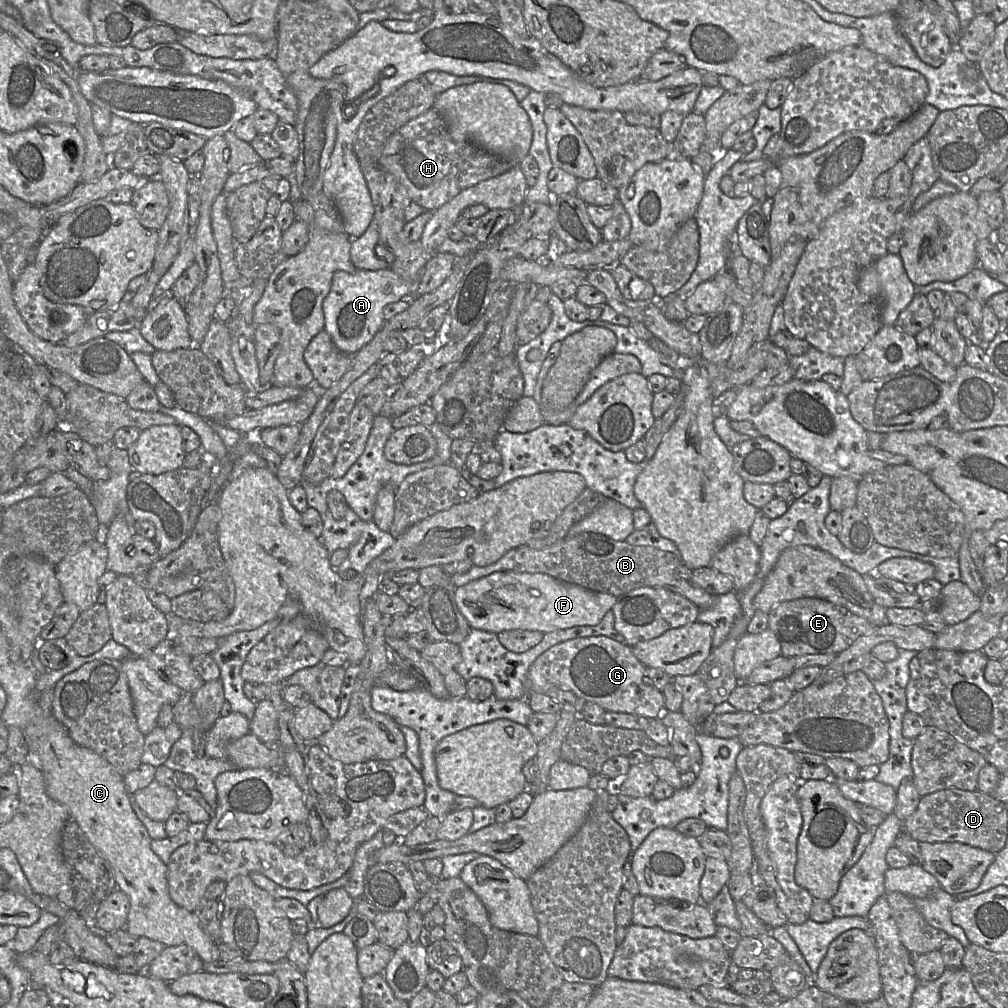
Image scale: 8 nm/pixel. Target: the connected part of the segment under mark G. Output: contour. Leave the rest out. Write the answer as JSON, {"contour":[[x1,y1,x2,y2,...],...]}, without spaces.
{"contour":[[590,636,570,639,558,643,542,653,528,671,530,692,544,694,555,686,563,691,570,691,587,702,593,702,606,711,640,715,656,719,665,710,665,700,661,691,653,686,652,681,644,676,645,666,633,654,630,646,619,643,607,636]]}

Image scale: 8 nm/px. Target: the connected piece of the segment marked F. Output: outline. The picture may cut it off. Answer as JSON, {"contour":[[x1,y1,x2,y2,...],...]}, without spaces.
{"contour":[[500,571,456,587,455,601,472,628,498,634,505,630,553,632,596,625,618,597,558,580,545,573]]}

